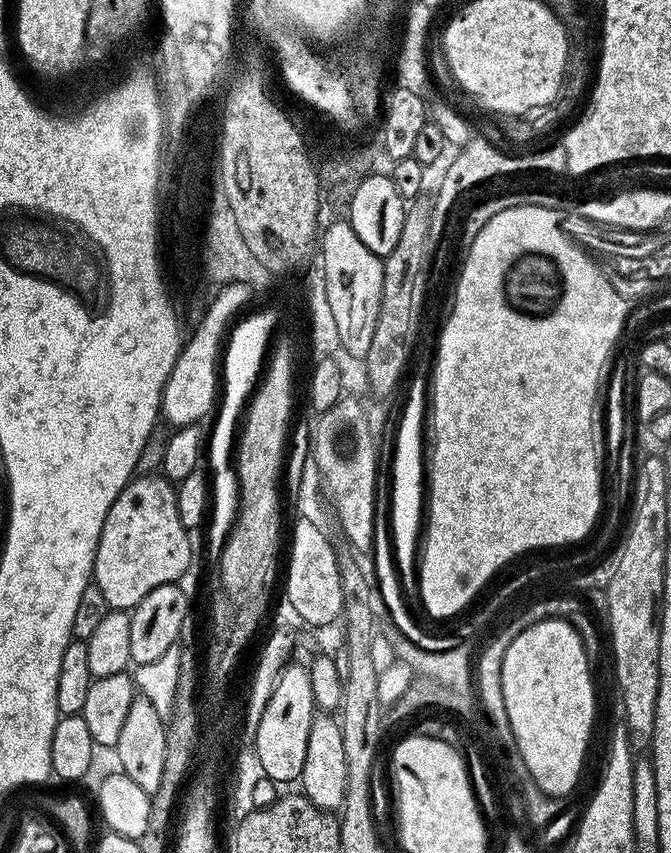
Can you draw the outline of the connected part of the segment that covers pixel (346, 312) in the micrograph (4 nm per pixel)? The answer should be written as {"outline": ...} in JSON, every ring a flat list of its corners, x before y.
{"outline":[[336,218,323,229,318,240,318,252,326,260,326,295,331,313,341,339,341,349,352,356,363,358,368,355,370,341,374,338,374,326,378,322,378,310,382,302,382,274,384,262,362,246,362,238,354,234,347,219]]}

